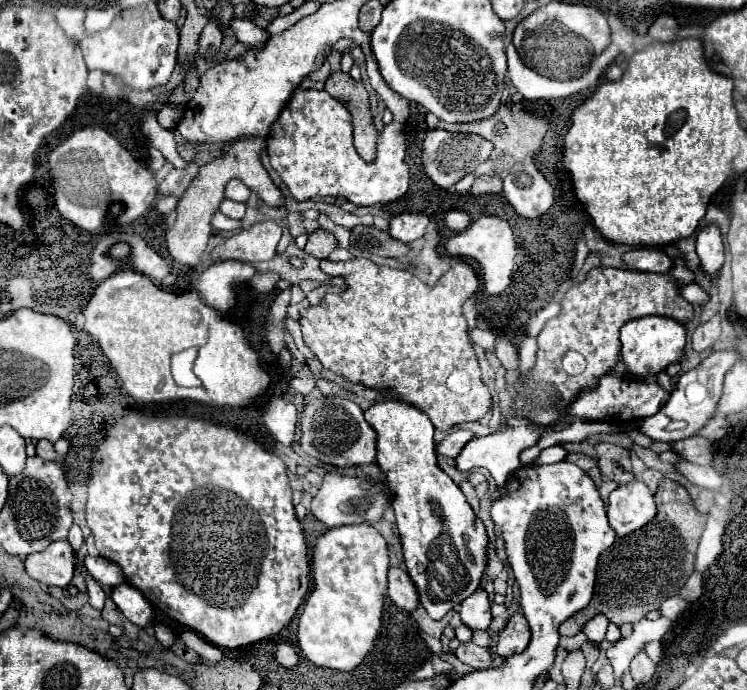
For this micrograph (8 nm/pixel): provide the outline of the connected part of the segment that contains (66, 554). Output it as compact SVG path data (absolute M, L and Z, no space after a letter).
M52 542L46 550L32 554L24 560L24 570L30 578L46 586L66 588L74 576L72 548L64 542Z

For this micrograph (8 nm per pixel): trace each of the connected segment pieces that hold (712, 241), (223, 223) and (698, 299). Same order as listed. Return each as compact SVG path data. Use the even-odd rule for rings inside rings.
M702 226L696 238L696 254L706 274L720 276L720 270L724 266L724 244L718 226Z
M216 212L214 218L212 218L212 226L216 230L240 230L242 228L242 220L230 220L226 216L220 216L220 212Z
M684 284L684 286L680 286L680 292L682 292L682 298L686 298L690 304L700 306L700 304L708 302L708 294L696 284Z

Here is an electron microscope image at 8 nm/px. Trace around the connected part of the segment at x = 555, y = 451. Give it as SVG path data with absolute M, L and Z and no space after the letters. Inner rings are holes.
M550 446L546 450L542 450L540 458L534 464L552 464L552 462L560 462L568 456L568 450L564 446Z

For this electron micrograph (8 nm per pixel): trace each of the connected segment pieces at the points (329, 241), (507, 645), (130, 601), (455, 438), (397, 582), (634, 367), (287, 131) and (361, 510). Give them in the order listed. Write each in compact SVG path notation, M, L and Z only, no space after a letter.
M316 230L312 234L308 234L308 244L306 244L306 252L316 256L316 258L328 258L330 252L336 248L336 238L334 234L326 232L326 230Z
M516 612L512 614L512 618L508 620L506 628L502 630L500 638L498 638L498 646L496 646L496 652L502 656L502 658L508 658L512 654L518 654L522 652L530 642L530 628L528 628L528 622L524 620L524 614L522 612Z
M124 582L124 584L118 584L112 588L110 598L132 624L136 624L140 628L146 628L152 624L152 618L154 618L152 606L140 594L140 590L136 590Z
M452 430L444 438L444 442L436 446L436 452L444 454L444 456L454 456L456 458L462 452L464 444L468 444L472 438L474 438L474 432L470 432L470 430Z
M402 568L388 570L388 598L406 612L412 612L418 606L418 592L412 586L410 576Z
M662 316L634 318L622 326L620 342L622 342L622 360L628 368L628 374L632 378L636 376L648 378L648 376L656 376L668 364L678 362L682 358L686 346L686 326L672 318L662 318Z
M298 88L284 106L280 118L272 124L266 138L266 152L272 168L286 184L296 200L312 200L322 196L342 196L356 206L388 204L408 192L410 170L404 162L406 144L402 124L392 122L377 138L376 162L368 164L358 158L352 144L352 116L326 90Z
M328 472L324 476L324 482L318 490L318 494L312 500L312 514L322 520L328 528L334 526L342 526L342 524L360 524L360 522L374 522L378 518L382 518L384 506L388 502L388 486L378 484L374 480L368 478L350 478L350 476L342 476L338 472Z

